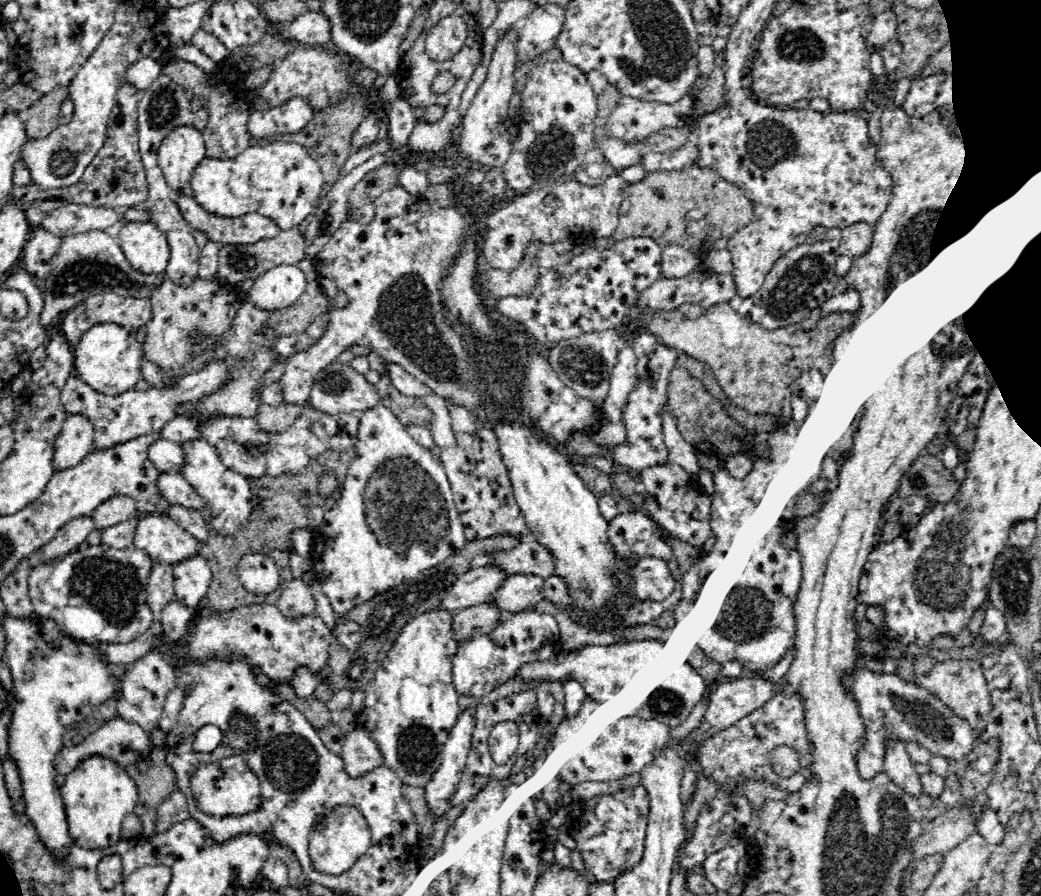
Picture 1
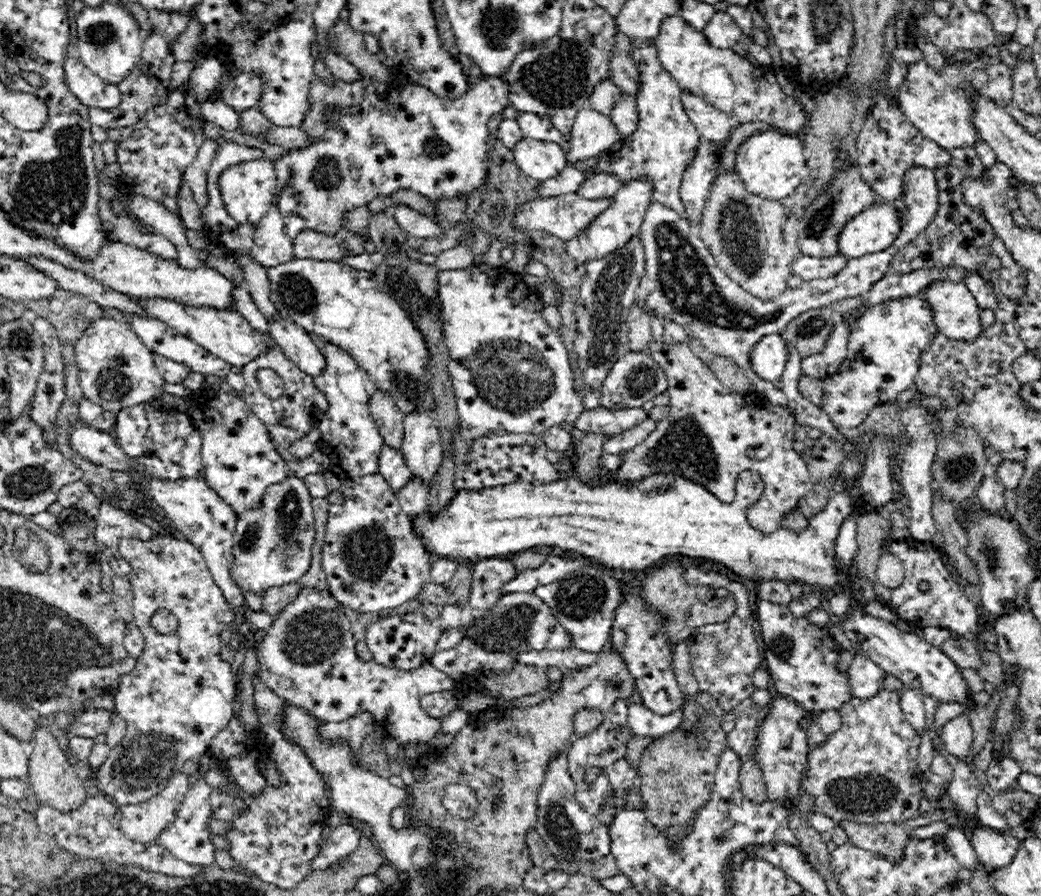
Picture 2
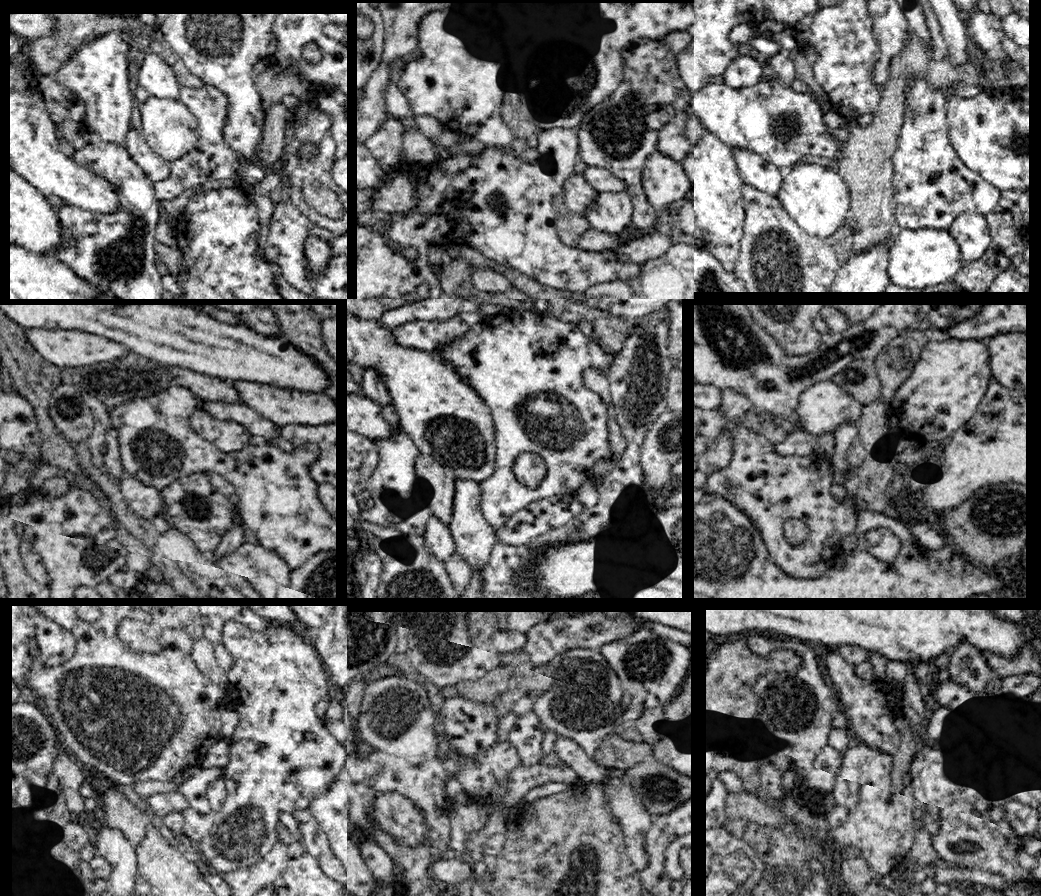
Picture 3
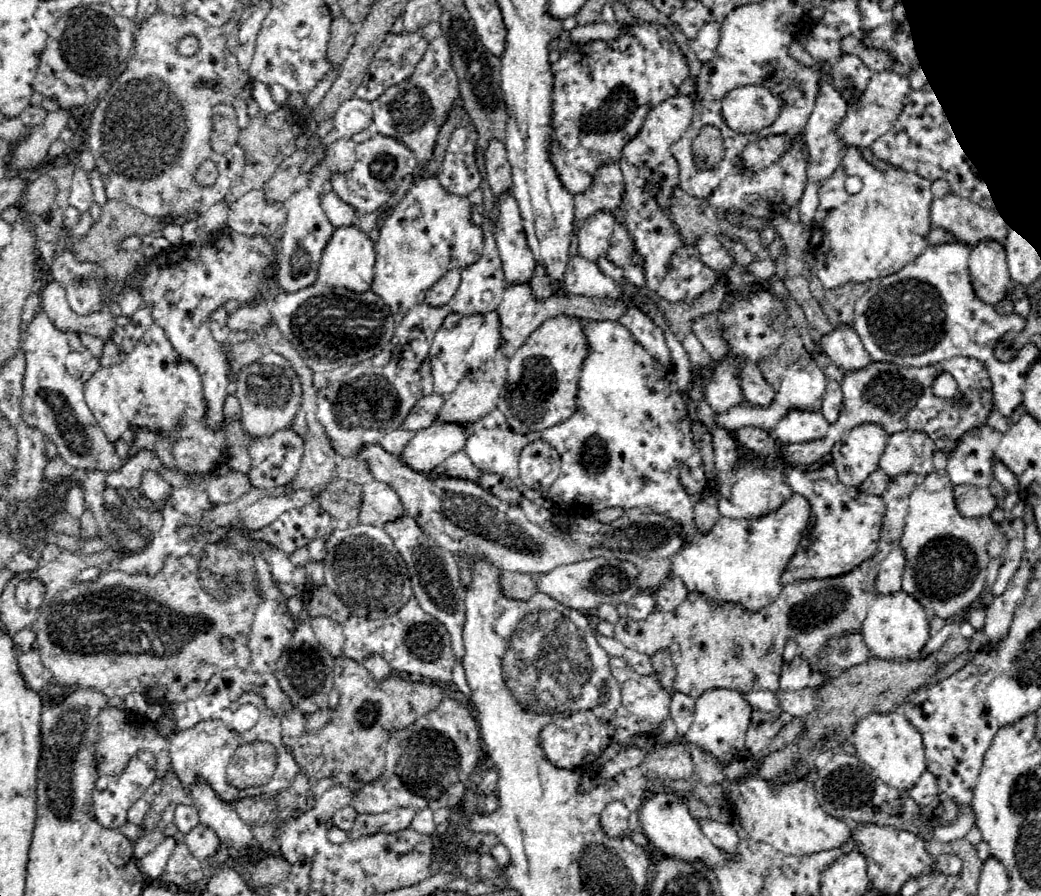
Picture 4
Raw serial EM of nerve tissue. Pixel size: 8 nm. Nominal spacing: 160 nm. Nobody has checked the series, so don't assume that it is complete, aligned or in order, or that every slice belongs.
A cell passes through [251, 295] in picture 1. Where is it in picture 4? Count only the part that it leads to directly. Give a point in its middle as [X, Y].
[721, 716]

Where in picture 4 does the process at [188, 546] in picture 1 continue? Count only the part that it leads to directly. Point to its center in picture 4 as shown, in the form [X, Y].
[857, 455]

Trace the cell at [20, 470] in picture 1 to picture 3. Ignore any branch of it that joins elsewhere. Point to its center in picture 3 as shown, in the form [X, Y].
[769, 118]

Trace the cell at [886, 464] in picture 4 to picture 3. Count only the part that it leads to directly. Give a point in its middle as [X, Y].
[672, 140]

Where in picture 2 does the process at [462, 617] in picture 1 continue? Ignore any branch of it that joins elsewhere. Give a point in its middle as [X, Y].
[390, 420]

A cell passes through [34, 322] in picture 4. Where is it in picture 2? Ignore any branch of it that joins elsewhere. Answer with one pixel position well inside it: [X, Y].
[187, 838]

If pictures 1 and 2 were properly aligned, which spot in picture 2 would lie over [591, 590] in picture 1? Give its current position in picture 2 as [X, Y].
[369, 518]

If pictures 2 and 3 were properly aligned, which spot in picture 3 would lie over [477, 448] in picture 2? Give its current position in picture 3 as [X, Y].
[524, 498]

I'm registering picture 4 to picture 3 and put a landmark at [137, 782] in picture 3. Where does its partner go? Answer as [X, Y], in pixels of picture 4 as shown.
[92, 173]

